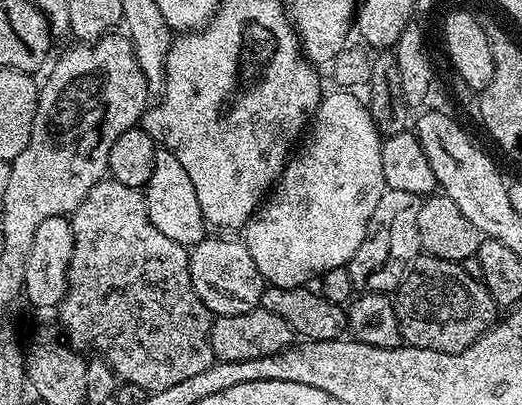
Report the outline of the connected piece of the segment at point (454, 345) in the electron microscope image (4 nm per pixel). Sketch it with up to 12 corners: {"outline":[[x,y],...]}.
{"outline":[[420,254],[391,302],[403,344],[460,352],[497,306],[462,263]]}

